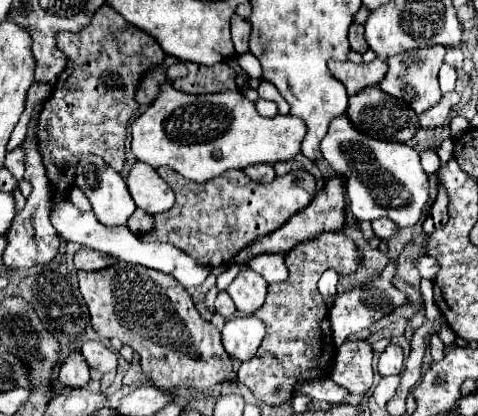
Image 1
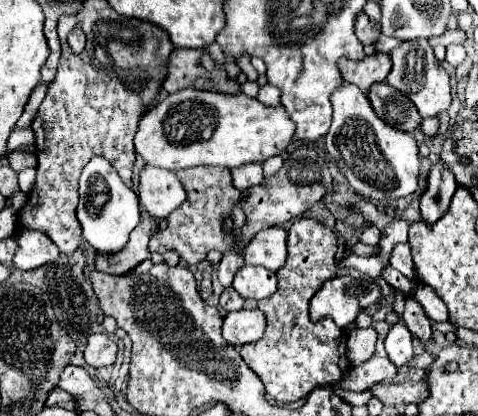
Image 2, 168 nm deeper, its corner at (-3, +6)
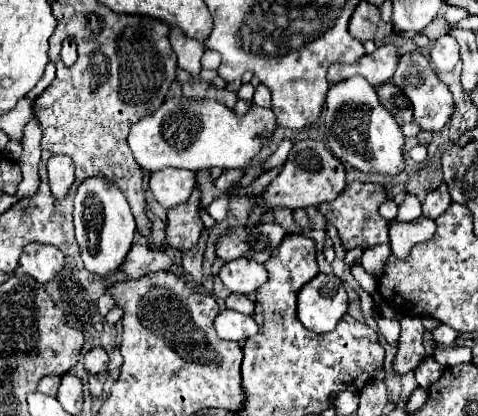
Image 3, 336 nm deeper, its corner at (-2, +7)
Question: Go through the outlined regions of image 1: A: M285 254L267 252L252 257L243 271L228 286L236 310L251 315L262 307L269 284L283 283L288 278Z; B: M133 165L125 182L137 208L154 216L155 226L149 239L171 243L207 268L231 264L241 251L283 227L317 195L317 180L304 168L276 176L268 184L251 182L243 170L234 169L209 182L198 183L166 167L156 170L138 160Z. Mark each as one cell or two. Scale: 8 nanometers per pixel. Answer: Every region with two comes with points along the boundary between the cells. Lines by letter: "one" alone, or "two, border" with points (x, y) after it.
A: two, border (246, 268), (257, 272), (269, 283)
B: two, border (157, 170), (157, 174), (174, 193), (174, 202), (171, 207), (154, 216)

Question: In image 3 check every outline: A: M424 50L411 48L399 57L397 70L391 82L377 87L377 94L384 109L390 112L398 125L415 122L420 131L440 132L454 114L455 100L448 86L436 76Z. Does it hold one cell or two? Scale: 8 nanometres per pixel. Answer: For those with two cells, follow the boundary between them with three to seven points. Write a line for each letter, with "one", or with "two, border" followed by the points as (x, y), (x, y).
A: two, border (392, 80), (409, 100), (412, 106), (413, 120)

